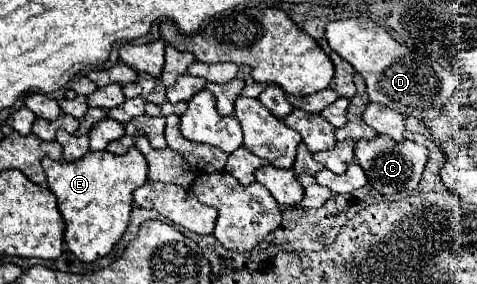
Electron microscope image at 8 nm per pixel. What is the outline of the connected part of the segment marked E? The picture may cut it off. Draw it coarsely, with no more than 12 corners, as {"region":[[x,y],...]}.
{"region":[[137,147],[41,161],[83,263],[109,255],[147,181]]}

